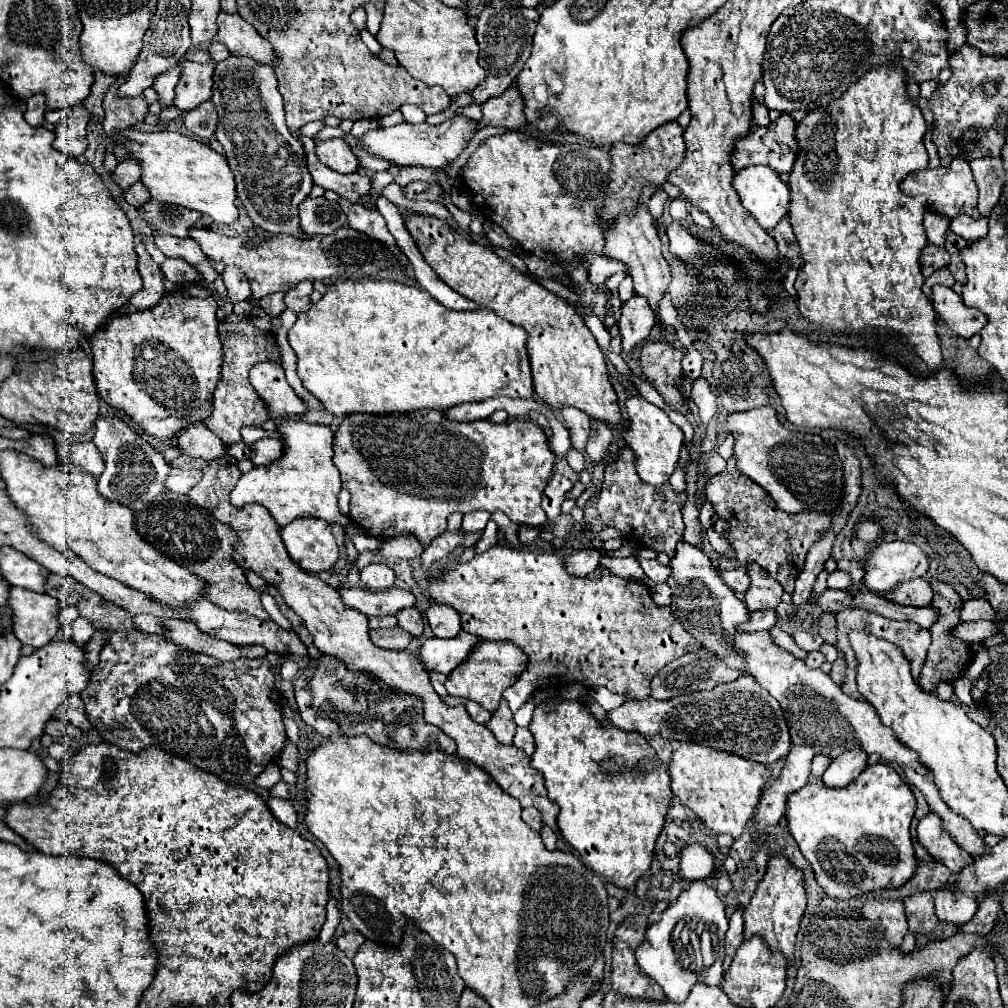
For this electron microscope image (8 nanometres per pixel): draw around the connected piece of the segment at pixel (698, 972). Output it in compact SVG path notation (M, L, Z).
M693 881L677 901L645 933L641 949L635 951L639 967L659 983L669 1001L683 1003L695 983L719 985L723 979L727 917L725 905L705 881Z

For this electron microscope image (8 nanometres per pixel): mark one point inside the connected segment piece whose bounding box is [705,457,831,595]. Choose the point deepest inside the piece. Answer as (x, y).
(778, 541)

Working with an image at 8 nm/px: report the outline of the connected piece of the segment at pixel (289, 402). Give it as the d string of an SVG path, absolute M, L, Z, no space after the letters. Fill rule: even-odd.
M259 363L251 369L249 381L269 405L269 417L281 419L285 413L303 413L307 405L289 387L283 367L277 363Z

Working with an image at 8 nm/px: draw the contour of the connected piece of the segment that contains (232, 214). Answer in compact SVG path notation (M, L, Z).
M133 127L121 133L117 137L117 143L125 143L129 155L141 163L141 181L147 185L153 199L205 213L215 223L233 223L239 219L233 171L227 165L225 157L213 151L207 143L169 129L141 133Z

